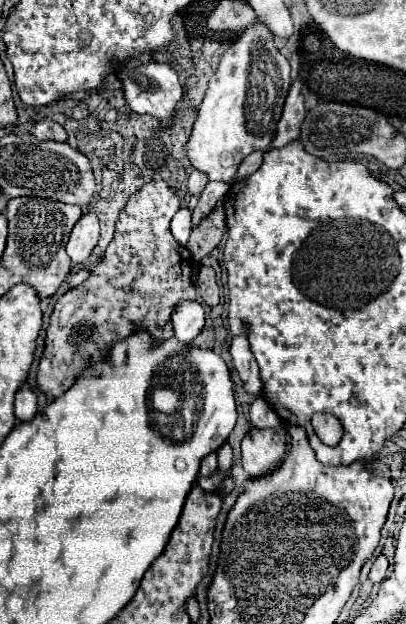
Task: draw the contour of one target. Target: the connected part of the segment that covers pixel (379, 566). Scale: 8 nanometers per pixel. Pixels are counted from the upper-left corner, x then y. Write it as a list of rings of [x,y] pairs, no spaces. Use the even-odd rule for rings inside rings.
[[[379,555],[371,567],[371,573],[369,573],[369,579],[373,583],[381,583],[385,579],[385,573],[387,573],[387,567],[389,567],[389,561],[385,555]]]

